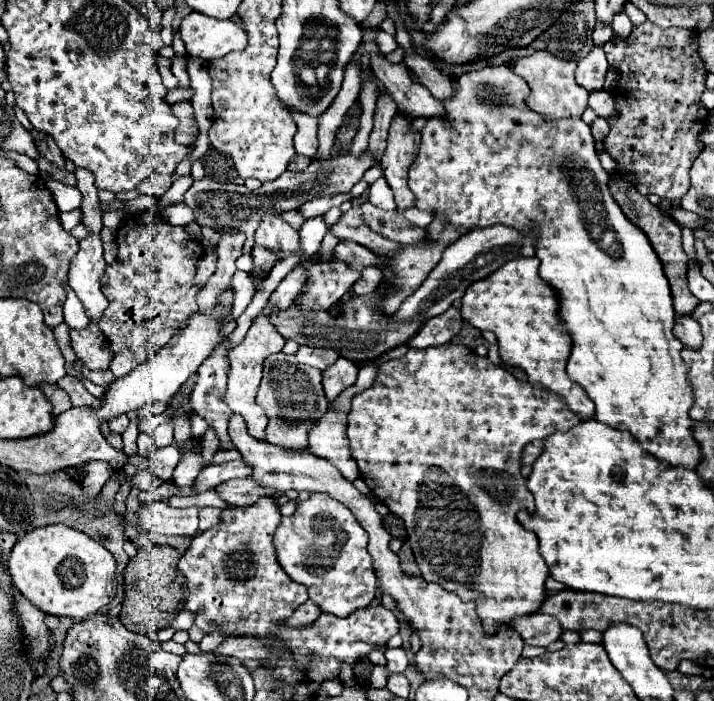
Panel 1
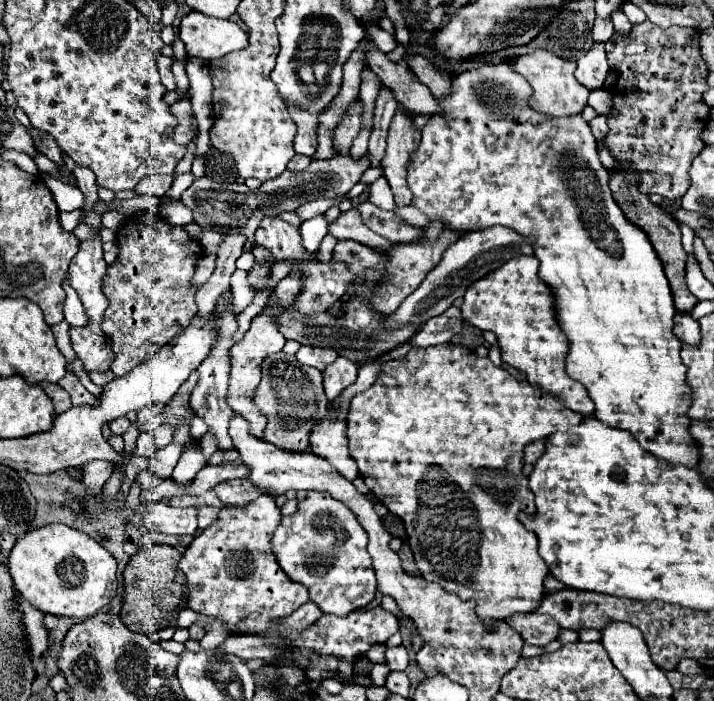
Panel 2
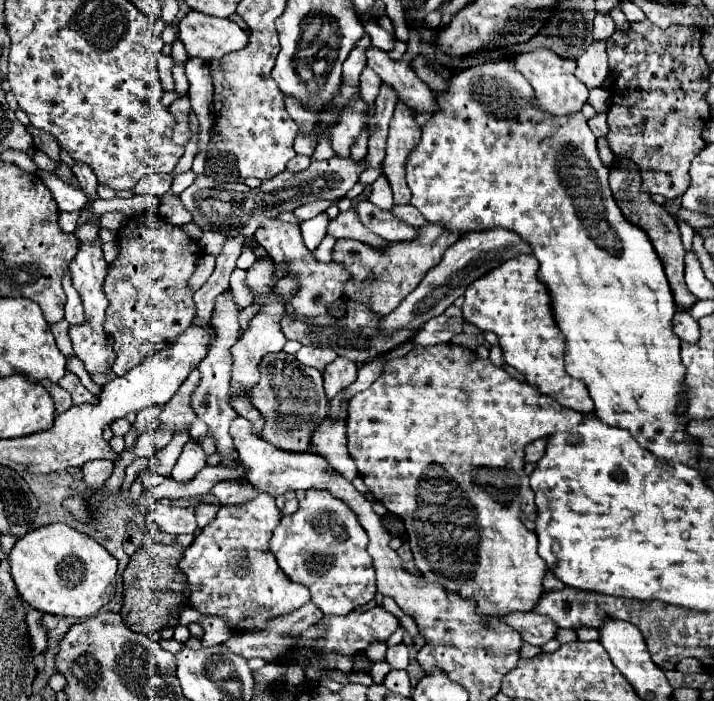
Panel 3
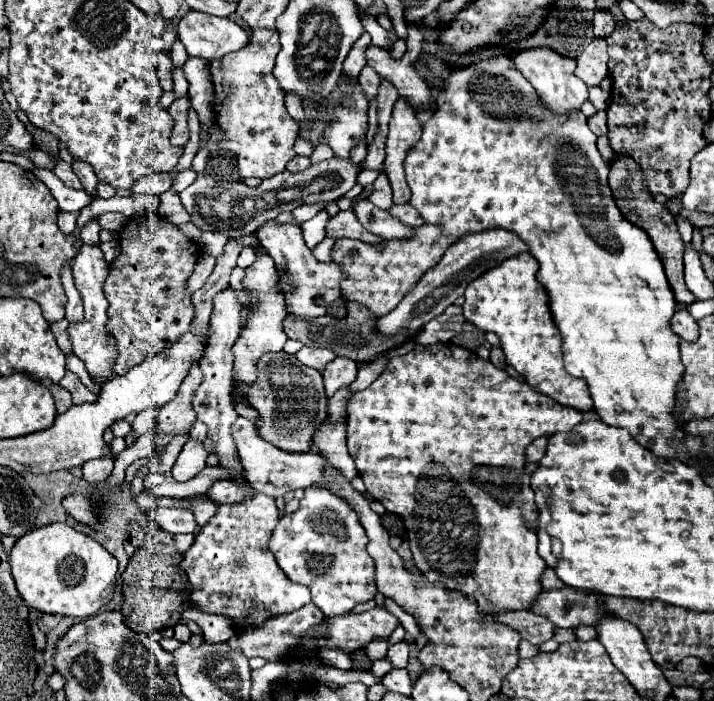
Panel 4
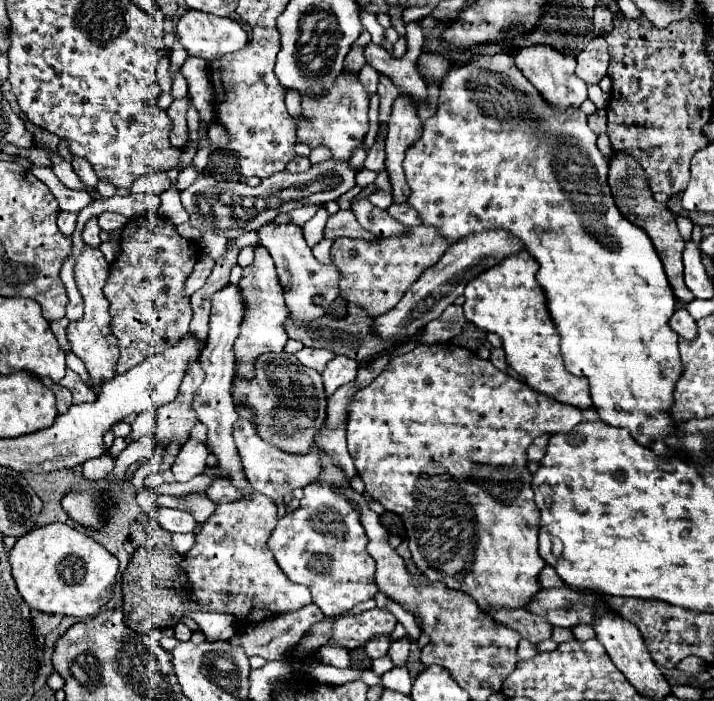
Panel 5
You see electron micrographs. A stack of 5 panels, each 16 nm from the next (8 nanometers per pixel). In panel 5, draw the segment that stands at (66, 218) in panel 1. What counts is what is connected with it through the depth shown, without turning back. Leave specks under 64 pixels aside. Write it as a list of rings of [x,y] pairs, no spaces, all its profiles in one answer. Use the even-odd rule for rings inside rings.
[[[60,212],[58,214],[58,228],[64,236],[72,236],[72,232],[76,228],[76,218],[78,218],[76,212]]]

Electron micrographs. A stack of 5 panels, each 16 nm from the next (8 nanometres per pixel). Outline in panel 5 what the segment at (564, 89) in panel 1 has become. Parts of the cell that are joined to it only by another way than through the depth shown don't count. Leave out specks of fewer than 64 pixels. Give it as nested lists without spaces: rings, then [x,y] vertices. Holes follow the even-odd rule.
[[[532,44],[518,48],[516,54],[516,66],[524,72],[524,76],[534,84],[534,88],[556,108],[568,108],[568,106],[580,106],[588,94],[586,94],[586,82],[580,80],[574,72],[576,68],[576,58],[570,54],[564,54],[548,44]]]

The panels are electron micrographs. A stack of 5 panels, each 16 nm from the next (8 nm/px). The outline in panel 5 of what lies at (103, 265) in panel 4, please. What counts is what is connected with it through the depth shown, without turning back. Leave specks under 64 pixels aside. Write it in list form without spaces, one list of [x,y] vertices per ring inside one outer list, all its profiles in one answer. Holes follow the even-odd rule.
[[[84,248],[82,256],[78,258],[76,270],[74,270],[74,278],[76,278],[76,286],[84,298],[84,318],[78,322],[70,322],[66,332],[68,332],[68,342],[72,352],[86,364],[86,370],[90,374],[90,382],[94,386],[100,386],[108,380],[112,380],[118,372],[116,372],[116,364],[120,360],[120,350],[118,350],[118,338],[112,332],[112,316],[108,314],[108,300],[104,298],[104,284],[108,280],[110,274],[110,264],[106,262],[104,254],[100,250],[92,250],[92,248]]]

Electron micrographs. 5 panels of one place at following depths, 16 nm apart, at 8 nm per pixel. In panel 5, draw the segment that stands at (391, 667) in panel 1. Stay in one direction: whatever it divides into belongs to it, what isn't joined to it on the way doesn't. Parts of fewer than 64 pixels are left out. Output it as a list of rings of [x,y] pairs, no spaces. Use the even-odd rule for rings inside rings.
[[[404,634],[400,640],[392,642],[392,646],[390,646],[390,650],[388,650],[388,654],[392,656],[392,660],[394,660],[396,666],[404,666],[404,664],[406,664],[408,652],[410,652],[410,638],[408,638],[406,634]]]

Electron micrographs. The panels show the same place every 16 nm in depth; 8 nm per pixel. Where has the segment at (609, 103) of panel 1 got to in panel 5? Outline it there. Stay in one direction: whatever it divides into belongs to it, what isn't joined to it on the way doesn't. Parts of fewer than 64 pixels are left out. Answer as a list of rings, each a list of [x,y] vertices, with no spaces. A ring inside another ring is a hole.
[[[598,84],[588,86],[588,98],[596,104],[596,108],[606,108],[608,106],[608,94],[604,94]]]

